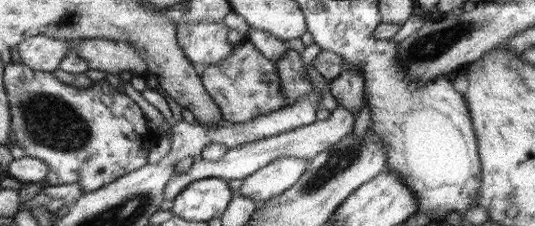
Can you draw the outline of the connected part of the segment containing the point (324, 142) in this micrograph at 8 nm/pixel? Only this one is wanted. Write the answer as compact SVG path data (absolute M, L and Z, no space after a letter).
M338 106L330 112L330 118L326 121L315 121L308 126L300 126L300 128L278 134L277 136L268 139L251 142L250 144L233 148L232 150L228 150L228 152L217 161L204 159L194 161L190 170L187 170L186 172L175 172L172 175L172 178L166 185L166 189L164 189L164 200L174 200L191 182L196 182L196 180L207 178L219 178L224 179L225 181L242 180L248 178L248 176L252 176L257 170L264 168L264 166L280 157L294 156L313 159L323 150L332 148L335 142L350 136L350 134L353 133L356 119L357 116L354 115L354 112L349 112L349 110Z

